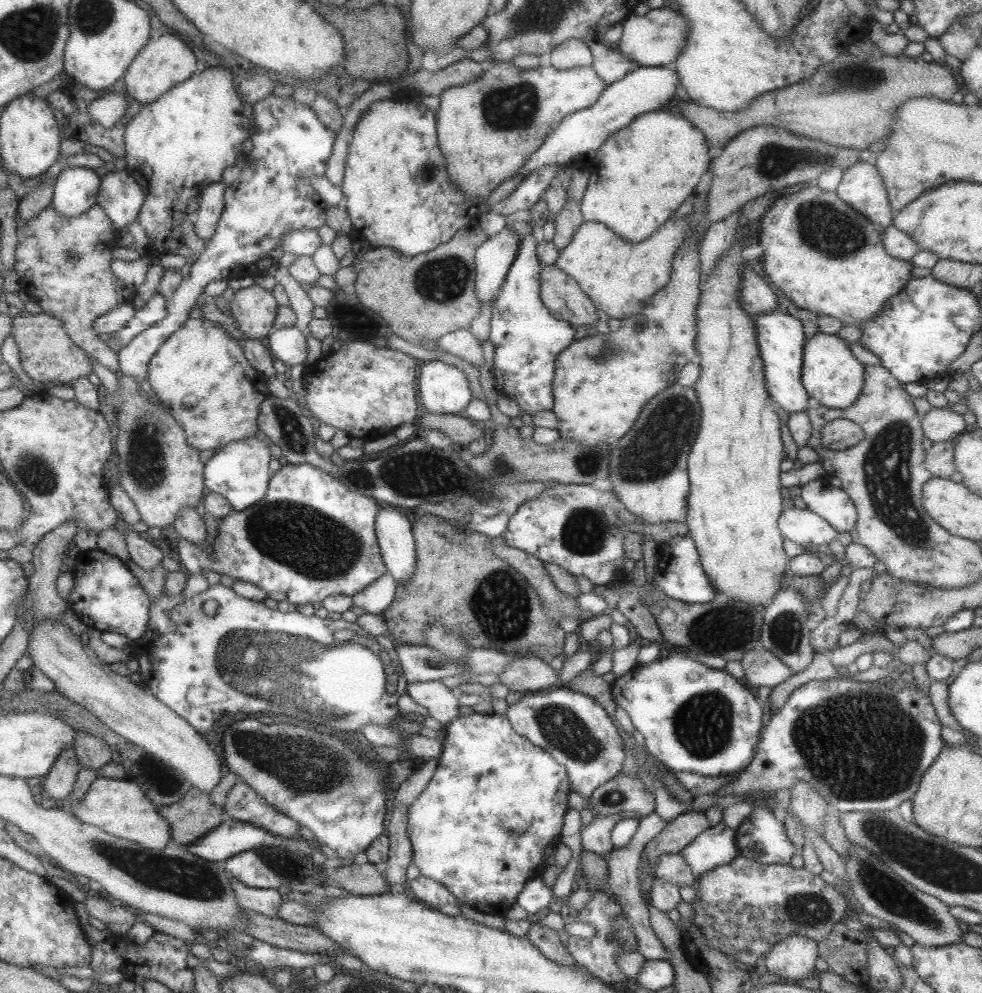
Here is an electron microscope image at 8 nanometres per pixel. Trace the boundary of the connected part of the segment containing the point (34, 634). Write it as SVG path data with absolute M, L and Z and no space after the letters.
M60 616L32 624L26 652L32 656L33 666L53 681L56 690L90 711L116 734L162 758L166 765L178 769L194 788L202 790L204 794L210 795L218 786L223 777L220 769L222 760L204 740L202 732L198 733L198 729L146 688L140 688L127 676L118 675L100 662L86 638L76 636Z

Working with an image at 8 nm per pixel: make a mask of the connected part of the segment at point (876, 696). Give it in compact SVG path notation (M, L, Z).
M840 676L802 684L781 709L772 713L756 742L752 762L744 770L726 775L731 781L713 795L744 796L752 790L761 790L761 793L774 797L781 788L790 789L796 781L806 781L839 814L899 809L904 800L910 800L916 794L922 776L938 758L945 743L942 724L928 694L928 691L918 689L914 681L891 686L883 681L860 682Z

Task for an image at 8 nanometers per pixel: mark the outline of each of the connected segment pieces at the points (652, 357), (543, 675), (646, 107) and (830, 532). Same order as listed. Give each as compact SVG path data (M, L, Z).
M686 236L676 250L672 260L670 282L648 299L648 304L632 317L621 319L617 332L601 334L593 332L590 336L576 339L556 357L556 374L552 382L554 406L552 411L558 417L558 432L562 439L574 439L586 446L598 443L616 444L636 422L646 403L664 388L677 382L680 370L690 362L699 364L701 359L694 347L697 338L696 309L702 294L701 262L698 256L699 245L692 236Z
M530 655L512 662L500 675L501 683L509 691L542 691L554 686L561 686L558 671L553 670L547 660Z
M636 66L626 74L625 78L607 86L593 106L566 116L544 139L544 143L536 152L528 157L528 161L518 169L517 177L526 179L533 171L544 166L562 166L572 160L592 156L604 144L604 141L626 128L638 116L656 111L668 104L678 89L679 79L673 66Z
M791 504L787 509L782 510L778 520L783 538L797 543L806 550L829 545L836 540L844 547L853 542L851 532L838 533L824 518L808 508L800 510Z

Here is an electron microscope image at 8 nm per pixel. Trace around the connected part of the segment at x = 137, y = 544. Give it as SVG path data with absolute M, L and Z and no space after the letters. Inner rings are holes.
M121 524L119 528L126 536L126 545L128 545L128 552L132 562L142 567L147 573L150 573L155 567L160 567L163 554L158 546L144 540L130 525Z

